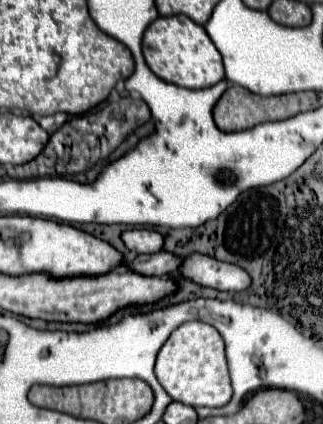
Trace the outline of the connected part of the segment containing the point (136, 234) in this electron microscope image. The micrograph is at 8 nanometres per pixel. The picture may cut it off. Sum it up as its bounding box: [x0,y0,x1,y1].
[122,228,164,254]

